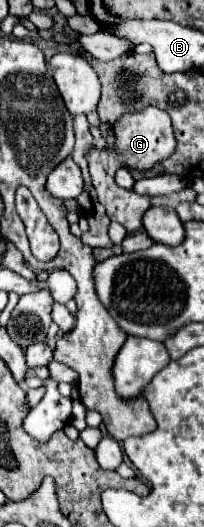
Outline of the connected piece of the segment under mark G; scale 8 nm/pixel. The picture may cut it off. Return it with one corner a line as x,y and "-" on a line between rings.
149,105
141,111
131,111
131,113
121,115
121,119
117,121
117,125
113,129
113,135
115,135
115,145
113,147
97,149
93,145
89,149
89,153
87,153
89,173
91,173
91,179
93,179
93,187
99,195
99,203
105,207
109,219
121,223
127,229
127,233
135,233
143,227
141,217
151,207
151,197
139,195
133,189
119,187
115,183
115,173
121,167
137,167
137,169
145,171
145,169
153,167
155,163
159,163
161,159
169,157
173,153
173,147
175,147
171,119
165,111

